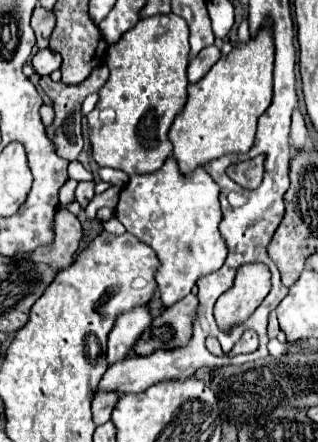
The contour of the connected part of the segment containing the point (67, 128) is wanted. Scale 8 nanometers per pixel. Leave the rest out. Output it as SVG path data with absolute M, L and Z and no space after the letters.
M106 66L94 68L92 74L84 82L74 84L74 86L68 86L64 82L52 82L50 76L42 76L40 78L40 86L46 92L46 96L52 100L52 108L54 108L54 122L52 122L52 126L46 128L46 134L54 142L54 150L56 150L56 154L60 158L66 158L70 162L78 158L78 154L82 150L82 132L80 132L80 116L82 116L80 110L82 110L82 102L84 102L84 98L88 94L98 92L104 86L106 78L108 78L108 68Z

